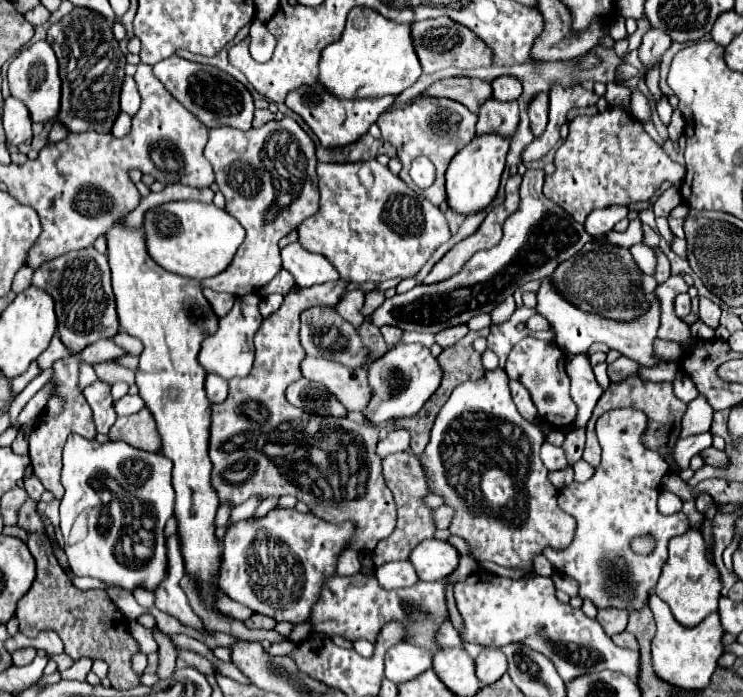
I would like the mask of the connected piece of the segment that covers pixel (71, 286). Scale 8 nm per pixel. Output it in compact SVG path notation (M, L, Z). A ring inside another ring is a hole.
M93 246L67 252L41 264L33 272L33 286L43 288L55 300L55 312L59 322L61 342L75 354L85 346L95 344L101 338L111 338L119 332L119 320L115 312L115 296L111 290L111 272L107 256L99 254Z

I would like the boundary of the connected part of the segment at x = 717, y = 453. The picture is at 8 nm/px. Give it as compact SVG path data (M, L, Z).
M713 446L705 448L705 450L699 452L699 454L703 456L705 464L709 464L709 466L725 466L725 464L727 464L725 452L723 452L723 450L717 450L717 448L713 448Z

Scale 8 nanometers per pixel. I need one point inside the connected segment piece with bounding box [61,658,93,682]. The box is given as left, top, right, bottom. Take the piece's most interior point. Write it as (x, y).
(79, 670)

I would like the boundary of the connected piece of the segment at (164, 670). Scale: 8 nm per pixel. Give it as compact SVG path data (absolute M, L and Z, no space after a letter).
M155 628L155 640L159 644L159 664L157 664L157 676L159 680L163 678L169 678L175 670L175 646L169 642L169 638L165 634L161 634L157 628Z

